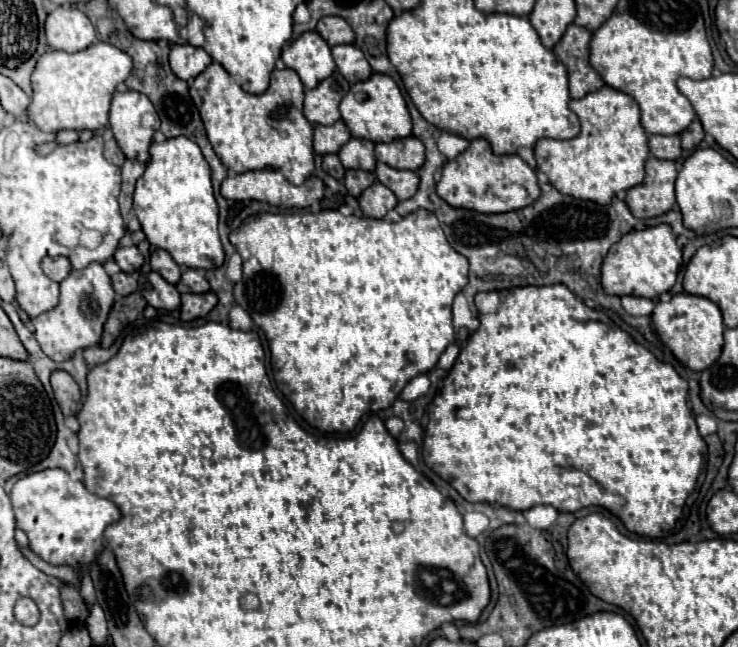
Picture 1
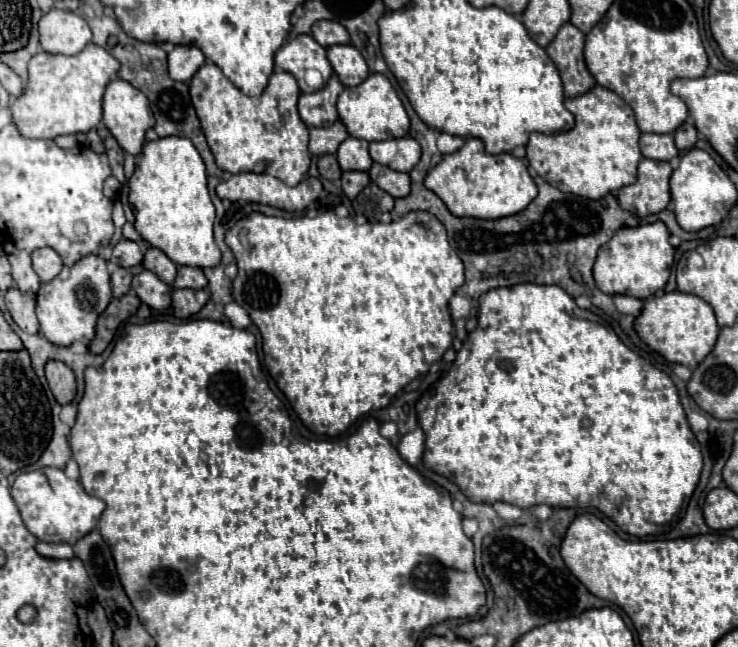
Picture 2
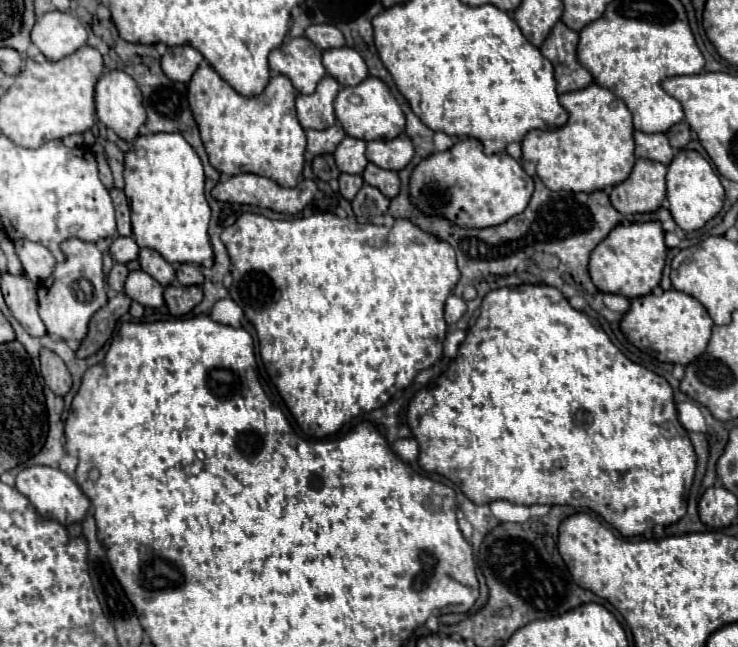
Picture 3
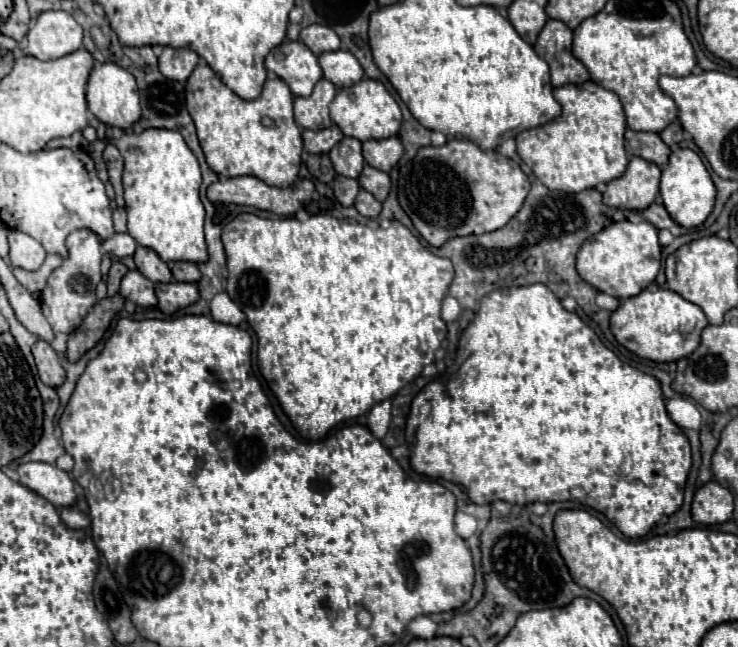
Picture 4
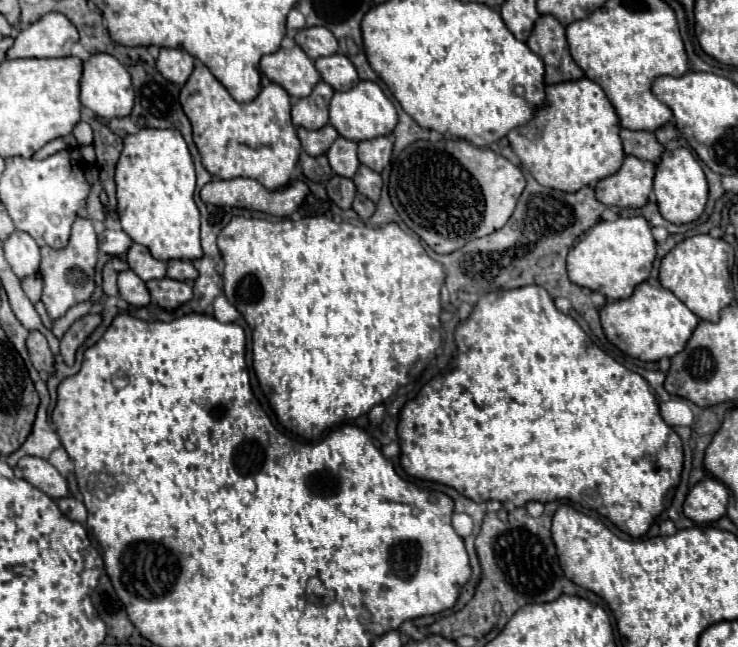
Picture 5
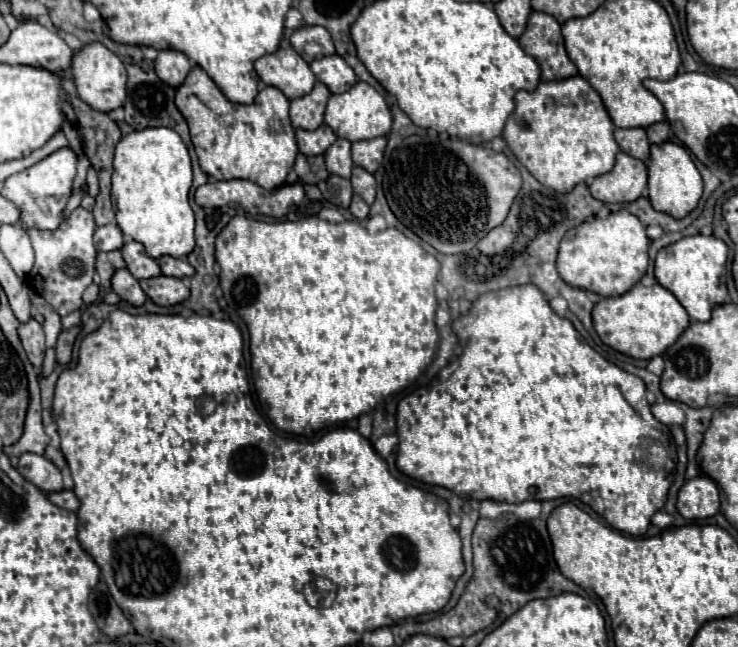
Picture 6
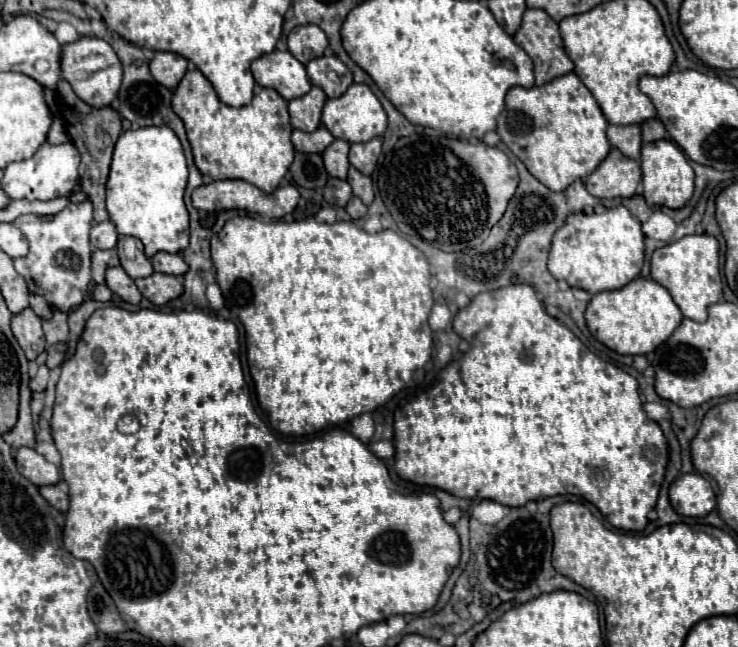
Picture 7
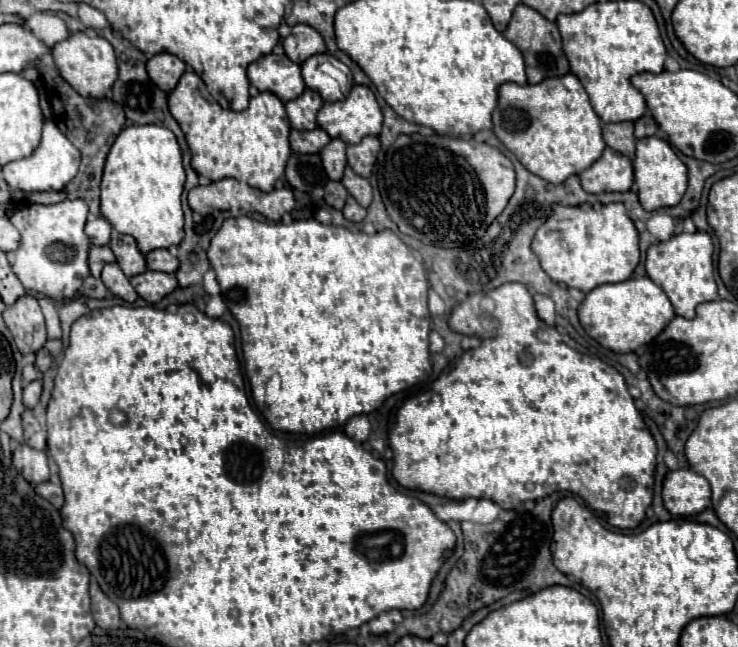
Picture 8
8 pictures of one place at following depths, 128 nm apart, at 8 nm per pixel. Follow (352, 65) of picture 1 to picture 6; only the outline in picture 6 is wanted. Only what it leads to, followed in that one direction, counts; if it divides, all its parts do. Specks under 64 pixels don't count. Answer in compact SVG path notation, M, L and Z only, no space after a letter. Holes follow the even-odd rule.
M332 54L332 56L326 56L326 58L314 60L310 64L310 68L312 68L314 76L320 82L324 82L332 94L346 92L350 86L356 84L354 70L338 54Z

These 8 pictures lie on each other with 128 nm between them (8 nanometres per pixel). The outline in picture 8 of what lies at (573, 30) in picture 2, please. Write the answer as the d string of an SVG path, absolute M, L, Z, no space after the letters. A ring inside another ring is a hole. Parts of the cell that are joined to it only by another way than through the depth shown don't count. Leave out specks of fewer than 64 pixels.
M520 4L514 10L510 26L504 30L504 36L520 48L520 52L524 56L524 62L526 62L526 76L528 76L530 84L540 84L546 78L564 76L564 74L570 72L568 60L566 60L564 52L562 52L562 40L560 40L558 26L554 22L548 22L534 8L528 8L528 6Z

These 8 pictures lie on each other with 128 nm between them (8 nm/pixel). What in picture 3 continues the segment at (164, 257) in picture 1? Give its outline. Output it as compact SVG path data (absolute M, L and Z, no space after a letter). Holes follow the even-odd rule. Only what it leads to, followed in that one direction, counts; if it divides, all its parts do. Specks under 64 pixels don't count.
M142 248L140 250L140 256L138 256L138 262L142 266L142 270L146 274L150 274L156 282L160 282L162 286L168 286L172 284L176 272L174 272L174 266L170 262L166 262L156 250L152 248Z

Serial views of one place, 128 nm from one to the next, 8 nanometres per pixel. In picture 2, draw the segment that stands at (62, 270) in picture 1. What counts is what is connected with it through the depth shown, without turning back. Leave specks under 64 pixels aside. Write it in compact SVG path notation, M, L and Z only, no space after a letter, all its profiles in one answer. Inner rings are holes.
M50 248L34 250L32 264L34 264L34 270L36 270L36 274L40 276L42 282L54 280L62 272L62 268L64 268L60 256L54 250L50 250Z

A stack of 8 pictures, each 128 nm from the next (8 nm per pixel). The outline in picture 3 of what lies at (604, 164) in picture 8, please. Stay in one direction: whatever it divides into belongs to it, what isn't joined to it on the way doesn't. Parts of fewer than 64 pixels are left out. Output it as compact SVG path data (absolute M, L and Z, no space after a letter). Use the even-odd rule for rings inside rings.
M638 158L630 176L616 184L610 200L620 214L644 214L660 208L666 198L666 166Z

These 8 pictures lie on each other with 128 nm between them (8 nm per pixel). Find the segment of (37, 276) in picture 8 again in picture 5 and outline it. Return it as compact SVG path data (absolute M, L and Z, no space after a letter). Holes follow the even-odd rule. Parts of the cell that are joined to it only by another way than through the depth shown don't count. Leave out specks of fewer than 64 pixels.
M78 218L72 226L72 234L70 234L70 242L66 248L62 250L50 250L50 246L42 246L42 278L44 278L44 294L42 294L42 302L46 298L46 312L48 318L54 322L58 318L62 318L66 314L68 308L72 308L74 304L80 304L84 300L88 300L94 292L94 276L96 276L96 262L98 262L98 238L96 232L90 224L88 218Z

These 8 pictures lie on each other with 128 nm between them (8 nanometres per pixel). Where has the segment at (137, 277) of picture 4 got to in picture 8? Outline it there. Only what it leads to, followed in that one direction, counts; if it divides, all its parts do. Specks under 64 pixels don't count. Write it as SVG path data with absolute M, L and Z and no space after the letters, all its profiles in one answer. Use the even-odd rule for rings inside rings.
M116 262L110 264L110 266L104 266L104 270L102 270L102 282L106 284L106 288L108 288L112 294L120 296L120 298L126 300L126 302L134 302L134 300L138 298L138 294L136 294L136 290L132 288L130 280L124 276L124 272L120 270L120 266L118 266Z

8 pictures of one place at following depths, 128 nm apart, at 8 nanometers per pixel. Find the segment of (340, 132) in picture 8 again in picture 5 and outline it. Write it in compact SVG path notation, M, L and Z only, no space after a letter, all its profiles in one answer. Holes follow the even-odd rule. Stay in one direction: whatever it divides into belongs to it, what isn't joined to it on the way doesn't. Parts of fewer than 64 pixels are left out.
M362 80L358 86L354 86L348 92L336 92L330 100L330 124L338 130L340 136L362 142L378 136L390 136L394 126L398 122L398 114L394 104L388 100L388 96L382 92L382 88L376 82Z

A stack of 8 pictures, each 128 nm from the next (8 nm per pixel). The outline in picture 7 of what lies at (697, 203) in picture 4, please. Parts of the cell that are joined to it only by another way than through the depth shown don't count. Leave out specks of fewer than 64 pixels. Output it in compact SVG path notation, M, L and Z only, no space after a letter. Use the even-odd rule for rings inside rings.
M658 140L642 146L642 186L648 206L666 206L680 210L694 194L694 170L684 152L670 140Z

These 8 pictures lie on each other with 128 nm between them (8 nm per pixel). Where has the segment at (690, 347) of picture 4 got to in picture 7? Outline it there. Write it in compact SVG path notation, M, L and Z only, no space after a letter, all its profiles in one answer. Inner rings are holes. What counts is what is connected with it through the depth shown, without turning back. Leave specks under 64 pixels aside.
M636 278L620 290L594 294L586 308L586 324L596 340L618 354L648 354L670 338L680 326L682 312L670 292L654 280Z

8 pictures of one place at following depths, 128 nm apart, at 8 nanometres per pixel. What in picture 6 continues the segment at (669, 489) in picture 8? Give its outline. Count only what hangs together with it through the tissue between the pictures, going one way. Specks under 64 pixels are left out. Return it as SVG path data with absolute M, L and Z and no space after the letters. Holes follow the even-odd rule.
M696 476L688 480L676 502L678 512L688 520L712 518L720 510L720 490L708 476Z

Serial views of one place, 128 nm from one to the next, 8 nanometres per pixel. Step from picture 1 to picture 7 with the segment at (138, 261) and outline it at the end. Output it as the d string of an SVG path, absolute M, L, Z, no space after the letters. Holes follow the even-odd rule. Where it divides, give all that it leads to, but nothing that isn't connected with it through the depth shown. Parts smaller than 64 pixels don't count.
M110 220L94 224L90 230L90 242L92 242L92 248L100 248L100 250L116 248L116 242L118 242L116 226Z

